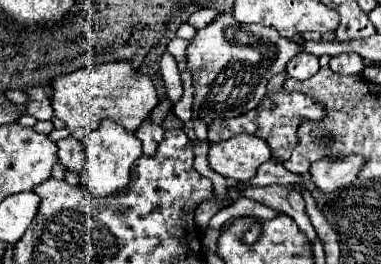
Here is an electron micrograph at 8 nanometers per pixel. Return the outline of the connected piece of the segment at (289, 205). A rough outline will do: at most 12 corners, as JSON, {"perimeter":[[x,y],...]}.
{"perimeter":[[283,185],[245,187],[243,197],[283,211],[315,243],[301,193]]}

